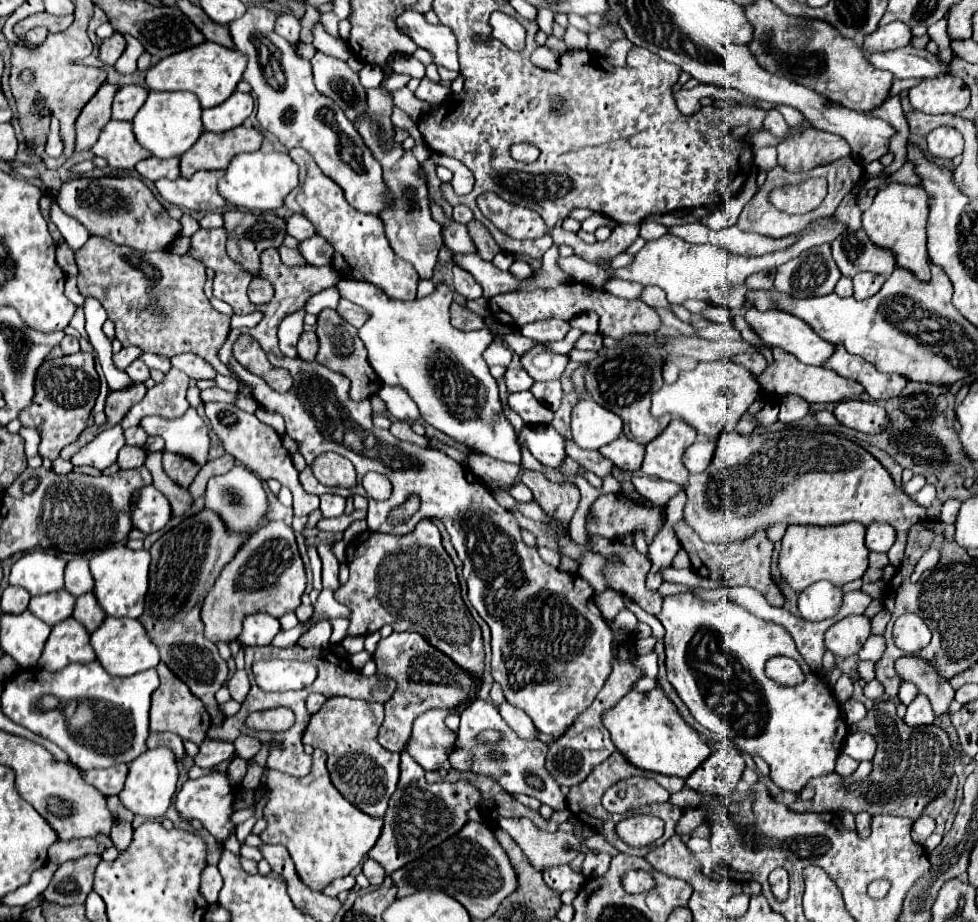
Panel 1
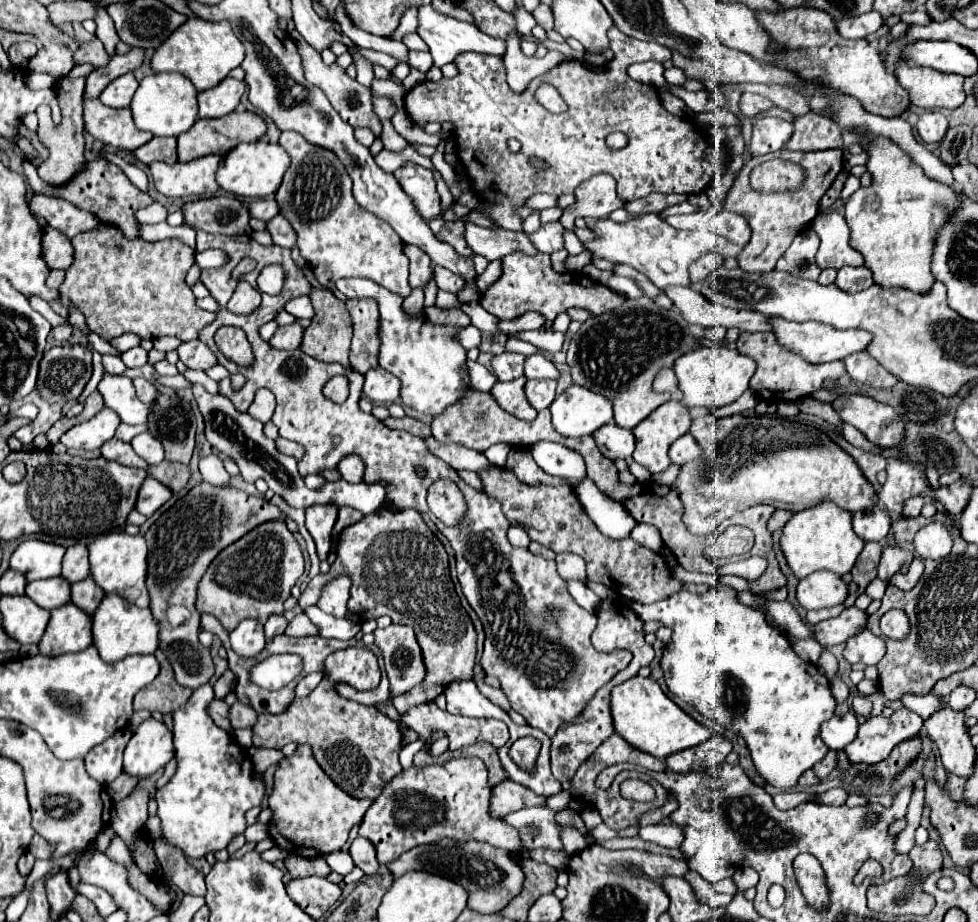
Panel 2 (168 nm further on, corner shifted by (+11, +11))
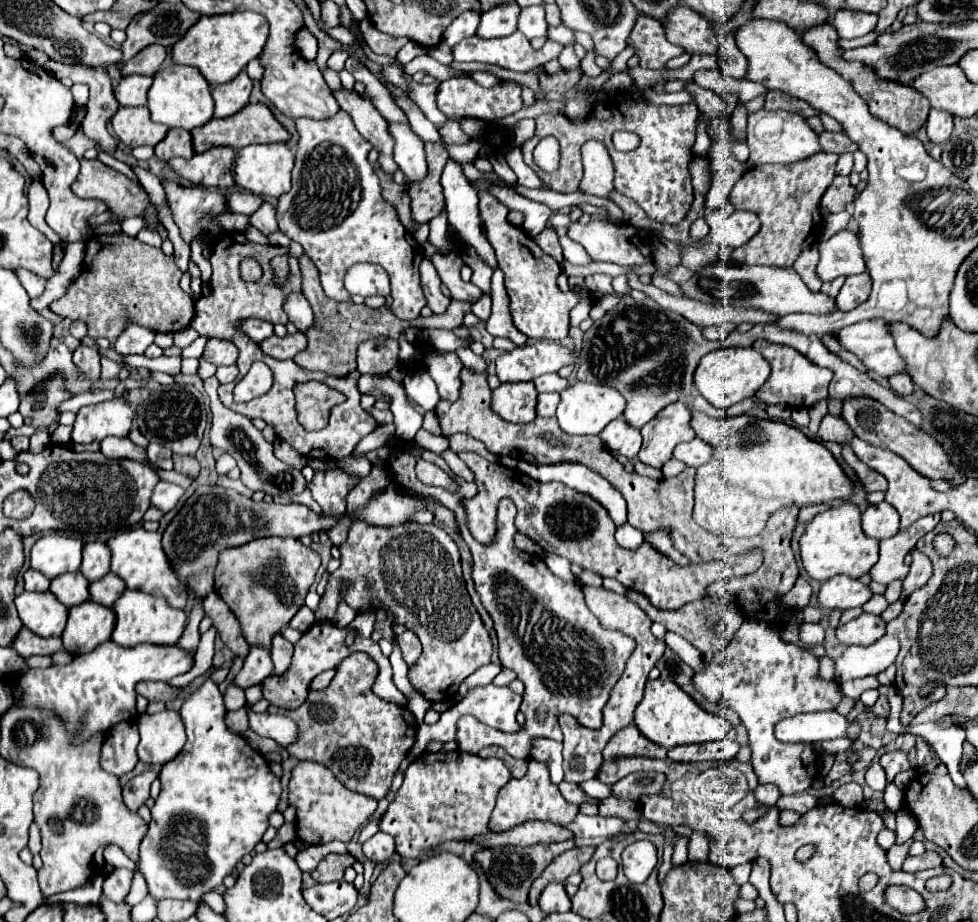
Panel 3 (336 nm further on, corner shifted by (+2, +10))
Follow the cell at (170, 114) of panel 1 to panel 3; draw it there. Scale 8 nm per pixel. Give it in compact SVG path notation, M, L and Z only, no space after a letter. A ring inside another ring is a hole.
M168 65L154 75L154 83L148 91L148 109L154 123L192 131L194 127L200 127L212 119L214 101L210 95L210 85L198 73L198 69L184 65Z

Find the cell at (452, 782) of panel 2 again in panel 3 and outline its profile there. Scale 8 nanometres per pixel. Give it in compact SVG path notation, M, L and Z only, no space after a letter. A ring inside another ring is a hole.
M452 751L452 757L446 753L424 753L422 757L414 759L406 769L404 783L398 789L394 801L388 805L386 813L380 819L380 831L388 833L396 841L396 853L404 859L420 859L430 849L446 841L470 841L478 835L488 833L490 813L496 803L496 795L502 785L510 781L510 771L506 765L496 757L478 757L462 751Z

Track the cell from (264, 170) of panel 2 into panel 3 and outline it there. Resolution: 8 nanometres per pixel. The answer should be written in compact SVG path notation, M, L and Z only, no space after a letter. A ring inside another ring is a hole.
M284 143L248 145L236 153L234 181L238 187L264 197L280 197L290 189L290 171L294 167L294 155Z

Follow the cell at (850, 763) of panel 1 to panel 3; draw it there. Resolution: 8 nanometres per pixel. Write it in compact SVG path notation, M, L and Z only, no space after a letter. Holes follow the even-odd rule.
M873 763L866 772L865 780L873 790L882 791L887 785L886 774L879 763Z

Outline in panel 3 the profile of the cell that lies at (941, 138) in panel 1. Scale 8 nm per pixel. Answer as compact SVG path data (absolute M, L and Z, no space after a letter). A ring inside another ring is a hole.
M932 109L928 115L928 121L926 121L926 131L928 131L928 139L932 143L948 141L950 133L952 133L952 115L948 111Z

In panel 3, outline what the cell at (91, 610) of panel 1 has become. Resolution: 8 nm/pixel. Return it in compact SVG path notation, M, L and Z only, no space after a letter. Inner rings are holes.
M108 573L106 577L102 577L90 585L90 599L104 607L112 607L114 601L124 593L124 589L126 589L126 585L122 583L122 579L116 577L114 573Z

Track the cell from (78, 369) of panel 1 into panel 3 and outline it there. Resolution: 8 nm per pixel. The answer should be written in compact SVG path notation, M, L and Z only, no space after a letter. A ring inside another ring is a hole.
M80 345L74 351L72 361L80 369L84 379L90 379L90 381L98 381L100 379L100 353L96 349Z

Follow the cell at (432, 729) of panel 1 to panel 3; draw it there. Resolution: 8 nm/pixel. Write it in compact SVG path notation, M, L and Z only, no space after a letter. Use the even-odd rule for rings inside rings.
M358 521L350 527L346 543L340 545L340 561L342 561L340 569L330 573L324 595L318 603L318 609L314 611L316 621L332 621L334 611L344 597L356 613L370 613L382 609L386 613L386 621L396 621L406 629L412 629L420 637L424 651L418 663L414 665L414 669L412 667L408 669L408 679L424 699L432 703L452 701L456 697L456 689L460 681L470 673L474 673L478 667L490 663L490 655L492 655L490 635L466 591L466 583L462 579L462 569L460 569L458 547L444 529L436 527L434 523L374 527L374 525L366 525L366 521ZM342 579L352 581L348 593L344 595L342 595Z

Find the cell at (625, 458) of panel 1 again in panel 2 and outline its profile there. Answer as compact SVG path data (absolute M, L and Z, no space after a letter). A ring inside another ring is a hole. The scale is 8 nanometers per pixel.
M613 420L605 426L601 426L597 432L593 432L593 438L595 438L601 454L611 458L611 460L629 458L635 450L633 432L617 426Z

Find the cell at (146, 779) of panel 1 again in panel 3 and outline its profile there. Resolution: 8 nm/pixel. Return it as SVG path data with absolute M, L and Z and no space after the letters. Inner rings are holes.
M174 711L140 715L138 729L138 757L148 765L166 765L182 751L186 743L182 719Z

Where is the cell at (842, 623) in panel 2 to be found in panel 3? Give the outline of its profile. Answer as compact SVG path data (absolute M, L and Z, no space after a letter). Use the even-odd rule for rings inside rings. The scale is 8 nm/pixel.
M862 613L836 629L836 637L842 645L870 645L884 635L884 621L880 615Z

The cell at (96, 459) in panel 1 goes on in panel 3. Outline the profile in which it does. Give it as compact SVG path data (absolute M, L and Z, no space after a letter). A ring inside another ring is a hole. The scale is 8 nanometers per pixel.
M120 397L98 405L86 405L78 411L72 441L88 445L92 441L102 441L108 435L126 437L130 433L132 419L134 411Z

